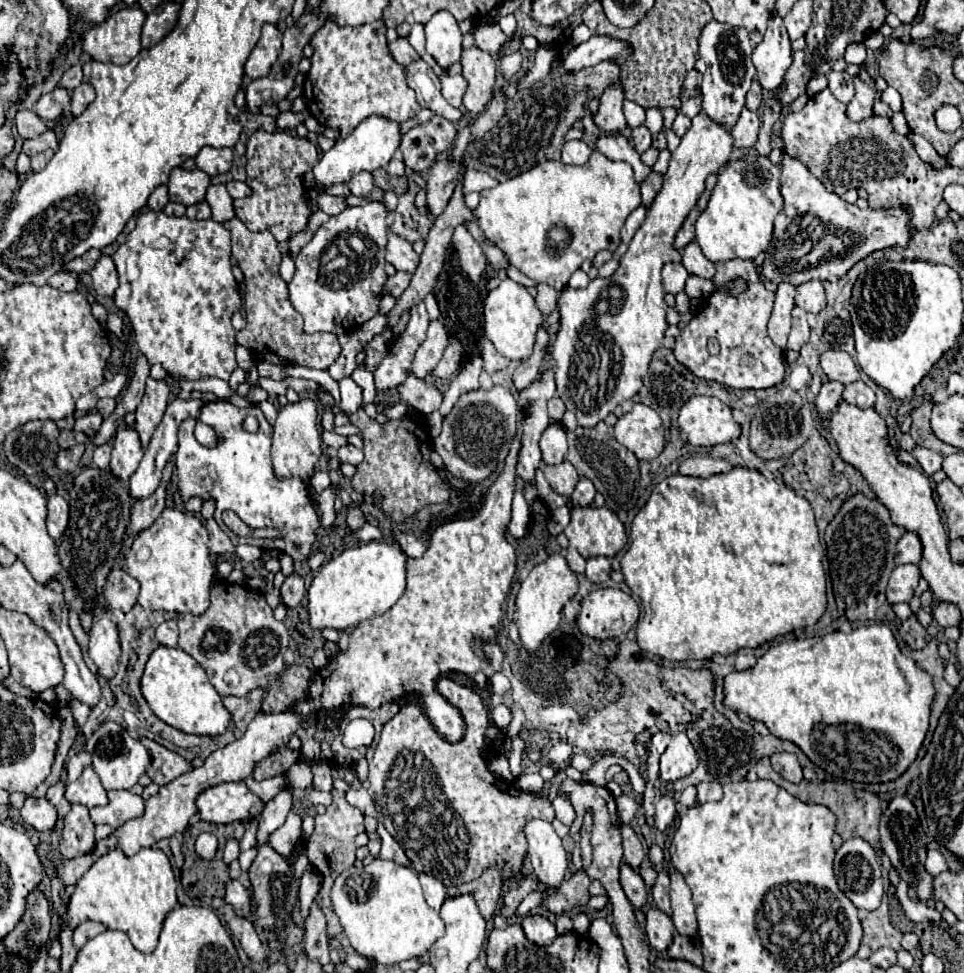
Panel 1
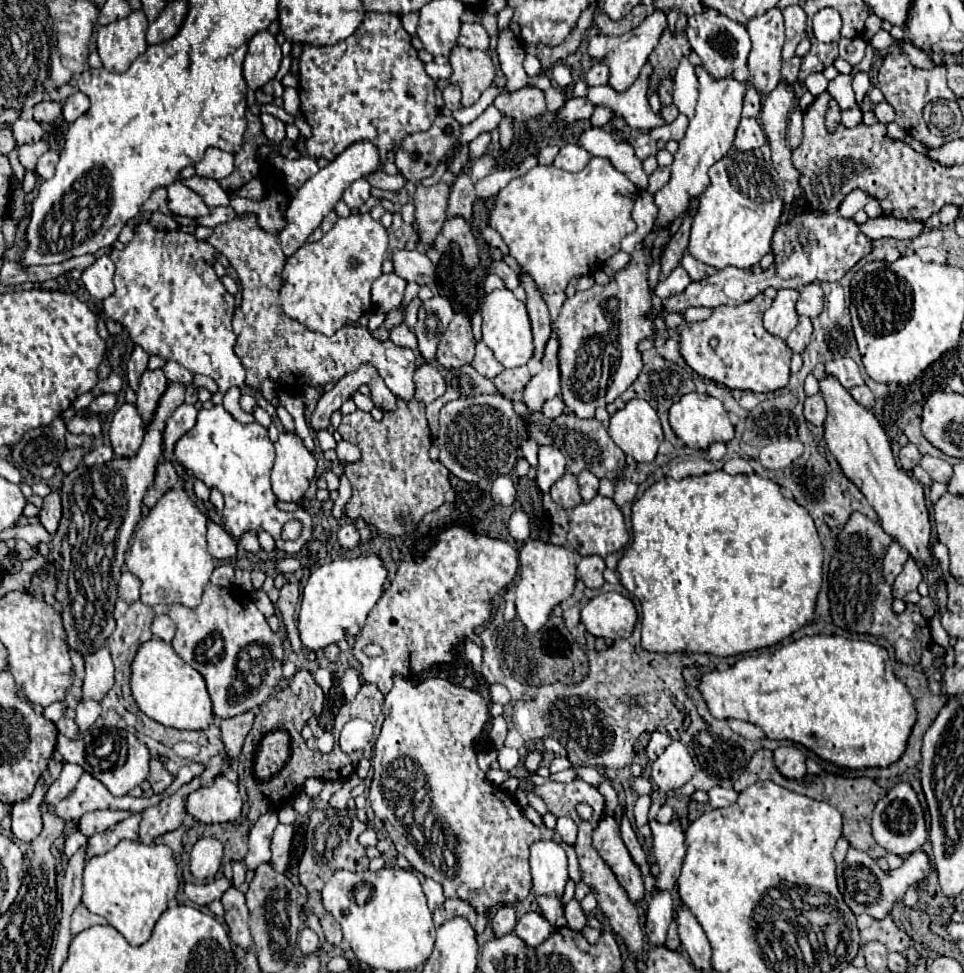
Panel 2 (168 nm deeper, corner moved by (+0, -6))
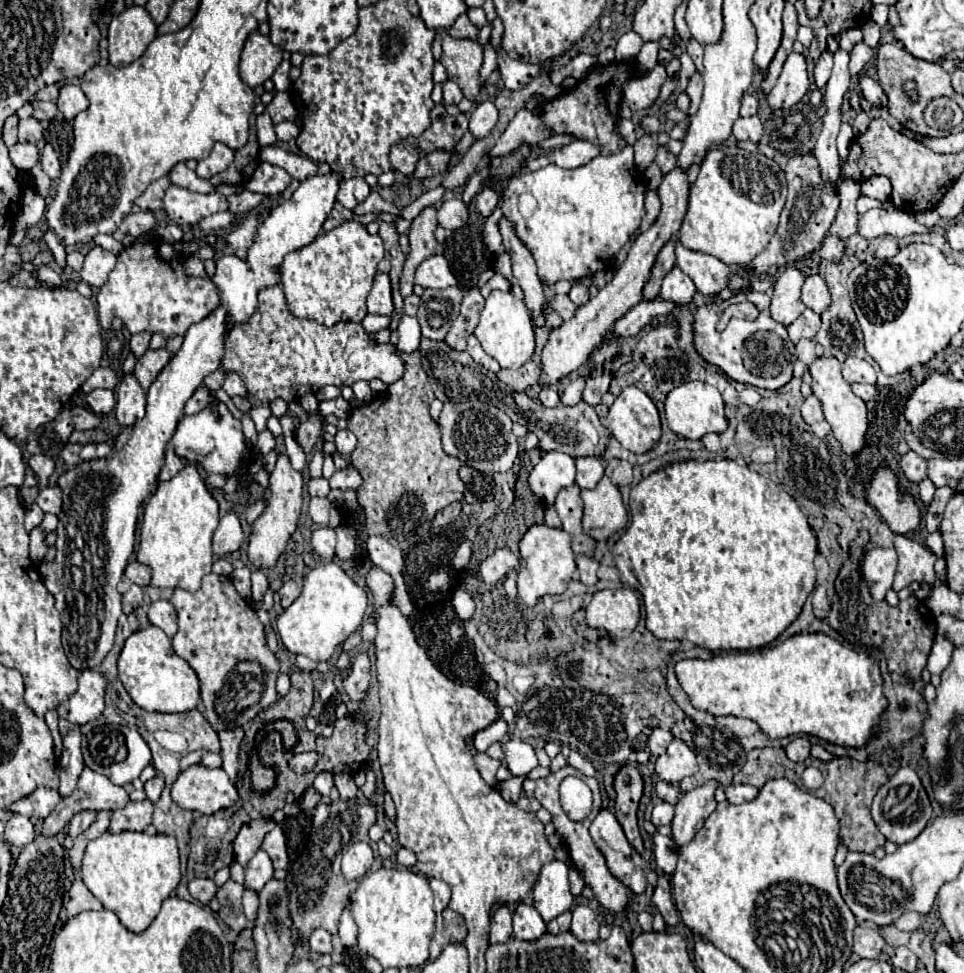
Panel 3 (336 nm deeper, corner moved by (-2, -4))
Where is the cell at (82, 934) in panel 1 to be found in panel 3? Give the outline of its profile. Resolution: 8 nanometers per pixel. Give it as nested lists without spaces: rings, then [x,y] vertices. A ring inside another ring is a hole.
[[[77,878],[75,882],[73,882],[73,886],[71,886],[71,890],[69,890],[69,902],[67,902],[67,916],[69,918],[75,918],[77,914],[81,914],[81,912],[85,912],[85,910],[103,910],[103,906],[101,906],[101,902],[85,888],[85,884],[83,884],[83,880],[81,878]]]

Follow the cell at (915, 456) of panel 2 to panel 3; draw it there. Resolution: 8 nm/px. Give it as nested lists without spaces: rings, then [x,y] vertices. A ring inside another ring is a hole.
[[[909,450],[903,458],[901,458],[901,468],[905,472],[905,476],[911,482],[921,482],[927,476],[927,460],[921,458],[919,454],[915,454],[913,450]]]

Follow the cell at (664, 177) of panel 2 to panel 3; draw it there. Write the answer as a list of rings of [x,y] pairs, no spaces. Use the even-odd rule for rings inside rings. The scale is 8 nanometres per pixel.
[[[661,146],[661,148],[659,148],[659,152],[657,152],[655,164],[661,168],[661,172],[663,172],[663,174],[671,172],[671,170],[677,166],[677,162],[675,162],[675,156],[673,156],[671,152],[667,152],[663,146]]]

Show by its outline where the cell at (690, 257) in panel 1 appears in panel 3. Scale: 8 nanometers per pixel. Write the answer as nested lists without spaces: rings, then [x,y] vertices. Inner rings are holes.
[[[681,244],[675,248],[675,254],[677,254],[677,266],[687,276],[691,276],[691,280],[697,286],[697,292],[713,296],[727,286],[727,274],[731,272],[731,268],[723,264],[719,258],[687,250]]]

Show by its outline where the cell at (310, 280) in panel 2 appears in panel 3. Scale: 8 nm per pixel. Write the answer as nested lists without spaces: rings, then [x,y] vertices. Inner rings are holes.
[[[347,220],[341,226],[317,236],[309,246],[289,252],[281,264],[281,284],[287,298],[287,308],[295,318],[309,318],[323,326],[337,322],[361,322],[367,316],[367,294],[377,274],[377,264],[383,260],[383,240],[379,234],[369,234],[367,226],[357,220]]]

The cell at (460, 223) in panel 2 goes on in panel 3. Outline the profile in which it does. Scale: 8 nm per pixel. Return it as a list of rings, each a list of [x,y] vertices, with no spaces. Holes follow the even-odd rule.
[[[449,198],[437,210],[437,220],[445,230],[459,230],[467,224],[467,206],[461,198]]]

